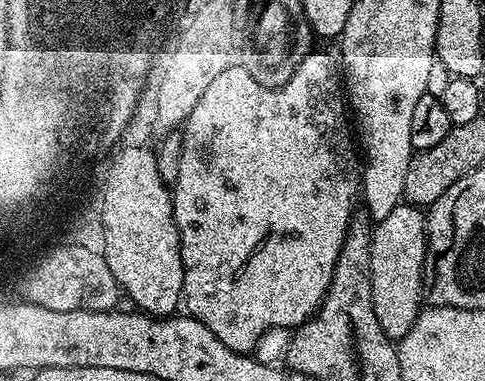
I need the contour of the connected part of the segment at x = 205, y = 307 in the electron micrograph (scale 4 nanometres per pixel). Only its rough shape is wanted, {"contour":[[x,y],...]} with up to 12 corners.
{"contour":[[338,61],[183,123],[183,304],[223,346],[321,307],[359,200]]}

